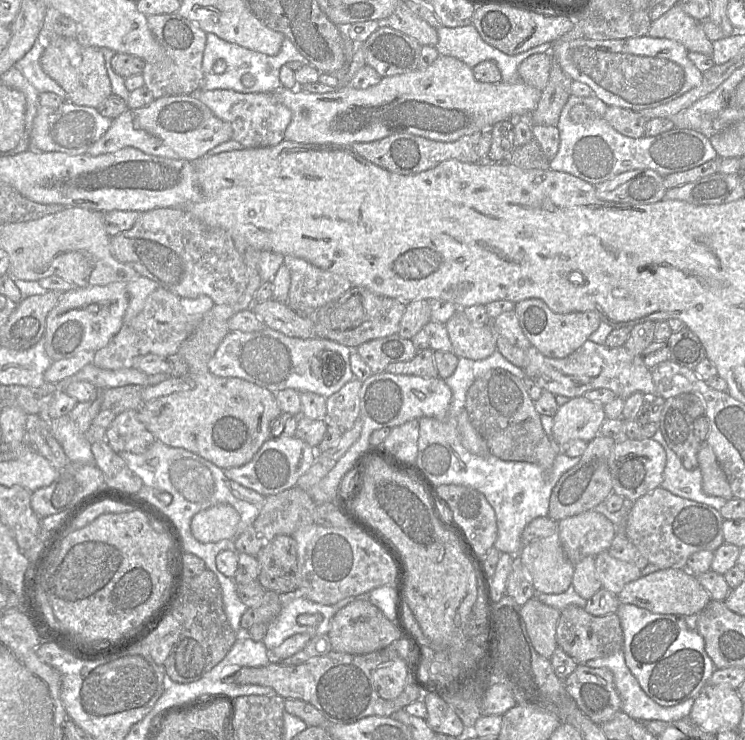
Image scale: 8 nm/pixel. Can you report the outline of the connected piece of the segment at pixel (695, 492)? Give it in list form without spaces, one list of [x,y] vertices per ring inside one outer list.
[[[659,427],[652,439],[659,442],[666,452],[666,466],[660,487],[676,496],[707,504],[718,511],[726,504],[727,500],[724,498],[709,496],[703,492],[700,468],[685,469],[682,459],[667,445]]]

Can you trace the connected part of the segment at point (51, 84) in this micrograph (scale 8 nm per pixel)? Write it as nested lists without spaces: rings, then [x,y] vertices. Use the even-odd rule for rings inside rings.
[[[42,38],[37,39],[30,51],[15,64],[15,67],[39,93],[53,92],[67,101],[65,90],[49,77],[40,65],[40,58],[45,47],[46,42]]]

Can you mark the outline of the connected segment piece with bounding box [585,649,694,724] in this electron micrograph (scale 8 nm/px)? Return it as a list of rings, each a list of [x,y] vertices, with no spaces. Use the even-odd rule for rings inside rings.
[[[624,650],[585,663],[591,668],[606,668],[613,674],[614,685],[621,698],[621,710],[639,722],[675,721],[690,717],[694,699],[688,699],[675,706],[664,707],[653,701],[640,687],[637,679],[626,665]]]

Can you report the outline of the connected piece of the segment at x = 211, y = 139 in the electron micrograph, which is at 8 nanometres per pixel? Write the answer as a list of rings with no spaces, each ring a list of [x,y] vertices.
[[[166,96],[155,99],[146,107],[127,108],[113,120],[107,132],[88,149],[87,154],[98,156],[133,147],[149,155],[196,162],[217,145],[232,139],[232,134],[231,125],[217,118],[195,96]]]

